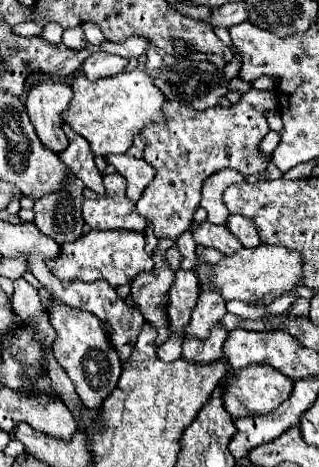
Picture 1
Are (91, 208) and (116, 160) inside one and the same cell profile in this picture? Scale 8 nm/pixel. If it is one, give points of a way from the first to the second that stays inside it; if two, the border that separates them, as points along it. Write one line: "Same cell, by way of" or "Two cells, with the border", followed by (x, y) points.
Two cells, with the border (117, 172), (120, 172), (125, 177), (125, 180), (127, 181), (126, 195), (128, 196), (128, 199), (130, 201), (133, 201), (133, 204), (136, 204)

